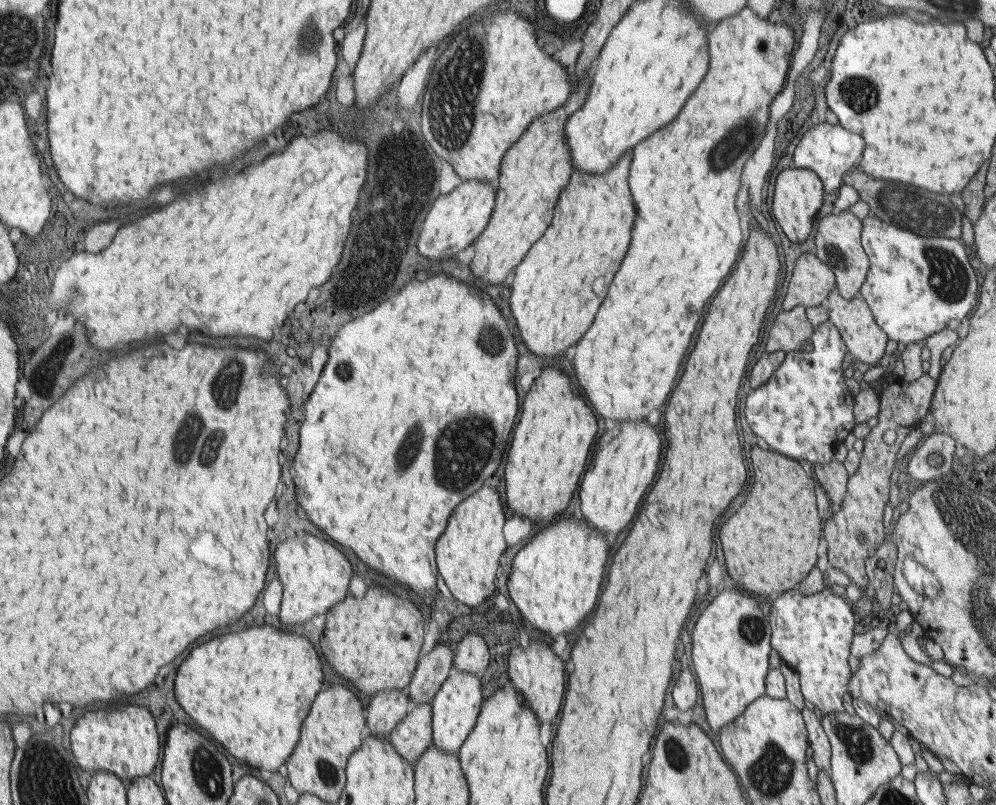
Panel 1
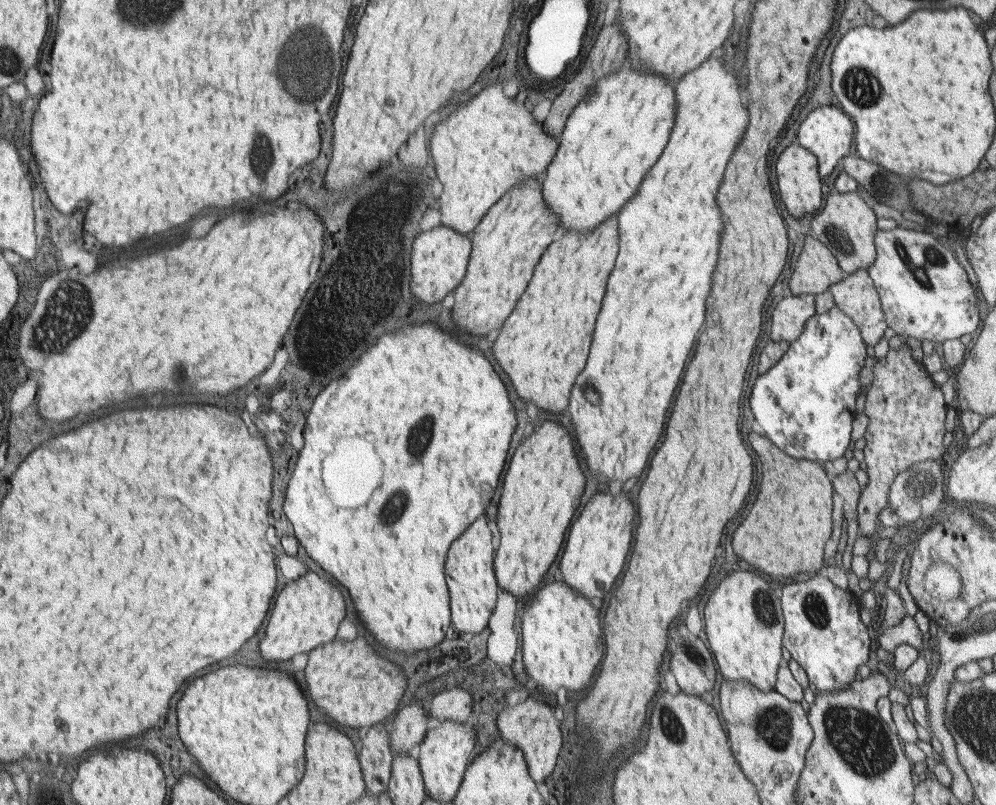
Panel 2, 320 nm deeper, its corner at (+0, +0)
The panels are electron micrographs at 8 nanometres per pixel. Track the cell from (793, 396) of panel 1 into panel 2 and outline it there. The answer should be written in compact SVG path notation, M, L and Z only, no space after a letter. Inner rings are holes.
M838 305L824 314L811 316L800 336L789 343L783 357L754 384L750 408L766 438L779 450L797 459L824 463L844 456L850 444L852 420L856 417L856 399L862 388L858 377L865 365L866 346L856 323Z

